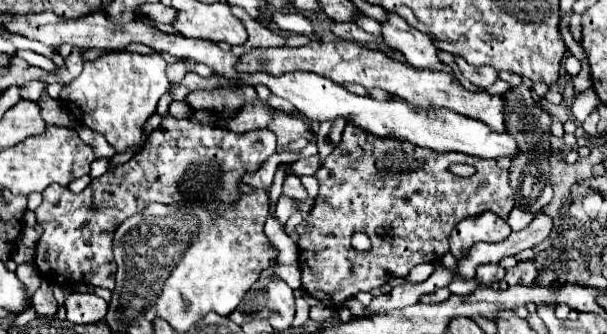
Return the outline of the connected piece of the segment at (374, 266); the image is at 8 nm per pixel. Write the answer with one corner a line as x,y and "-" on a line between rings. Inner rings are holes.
348,127
344,129
342,133
342,141
340,145
326,157
324,161
324,167
326,171
316,171
316,177
320,181
320,191
318,191
318,197
314,199
314,207
308,215
306,221
302,221
298,227
296,227
296,233
298,233
298,249
300,249
300,271
302,271
302,289
318,299
320,303
328,305
328,307
340,307
344,305
350,297
354,297
358,291
372,291
376,287
382,287
384,283
388,283
390,279
394,277
402,277
402,275
408,275
410,269
418,263
436,263
440,261
442,255
448,253
448,237
450,237
450,231
456,227
458,221
466,219
466,217
474,217
474,215
482,215
484,211
492,211
494,207
514,207
514,191
510,187
510,181
508,181
508,171
500,169
496,165
496,159
474,159
472,155
462,155
462,153
436,153
436,151
430,151
430,149
424,149
424,147
416,147
412,143
400,143
400,141
392,141
392,139
378,139
374,135
368,135
364,131
360,131
358,127
-
418,159
424,159
426,161
426,167
420,167
420,169
410,169
406,165
418,165
-
450,163
468,163
468,165
474,165
476,167
476,175
468,177
468,179
462,179
462,177
456,177
448,171
448,165
-
356,231
364,231
370,241
372,241
372,249
368,253
360,253
356,249
352,249
350,245
350,237
356,233

